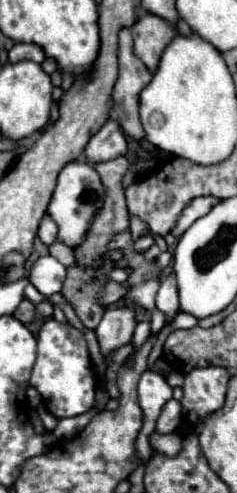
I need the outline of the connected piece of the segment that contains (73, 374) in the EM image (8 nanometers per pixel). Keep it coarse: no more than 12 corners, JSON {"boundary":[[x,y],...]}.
{"boundary":[[46,319],[30,385],[56,417],[96,403],[84,335]]}

